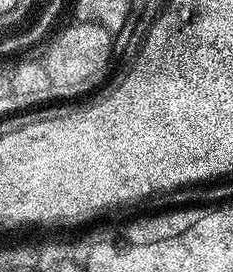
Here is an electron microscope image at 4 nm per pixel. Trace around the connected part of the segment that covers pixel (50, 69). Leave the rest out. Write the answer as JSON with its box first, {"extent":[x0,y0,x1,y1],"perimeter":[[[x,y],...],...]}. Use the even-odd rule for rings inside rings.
{"extent":[42,21,113,97],"perimeter":[[[93,21],[71,23],[48,45],[48,54],[42,57],[46,75],[50,75],[51,92],[60,97],[80,97],[96,89],[108,77],[112,65],[113,30]]]}

